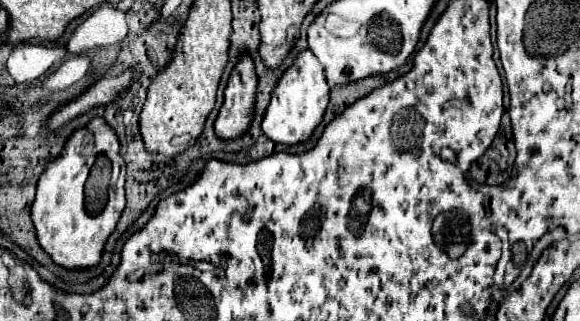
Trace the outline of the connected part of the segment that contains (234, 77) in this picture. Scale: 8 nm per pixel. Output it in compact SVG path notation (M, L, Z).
M242 51L238 57L238 63L232 69L224 105L220 107L218 121L216 121L216 133L218 137L234 139L244 135L244 131L250 125L250 109L254 107L254 93L256 93L256 71L252 55Z

